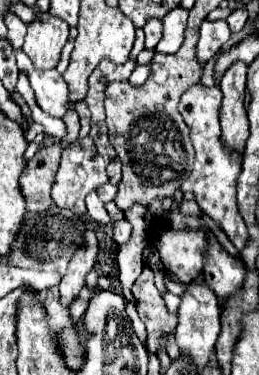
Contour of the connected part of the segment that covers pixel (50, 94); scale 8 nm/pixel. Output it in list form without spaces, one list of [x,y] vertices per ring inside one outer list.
[[[17,51],[17,67],[21,73],[27,75],[33,91],[35,91],[35,101],[37,105],[53,117],[65,117],[69,111],[69,89],[65,79],[55,71],[39,71],[31,59],[23,53]]]

